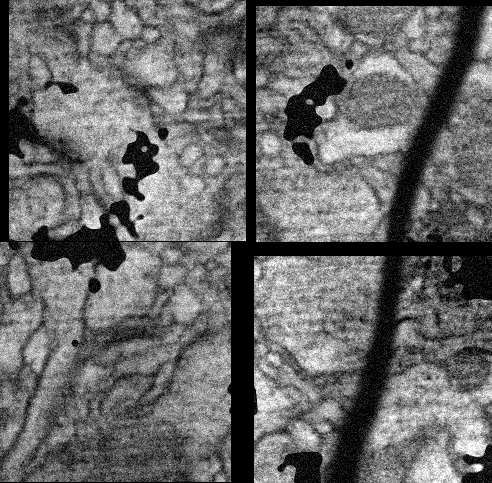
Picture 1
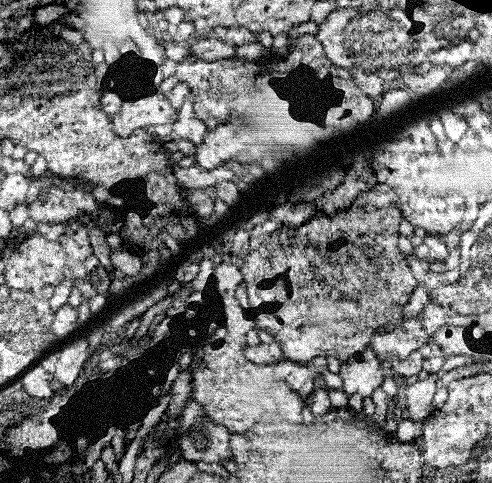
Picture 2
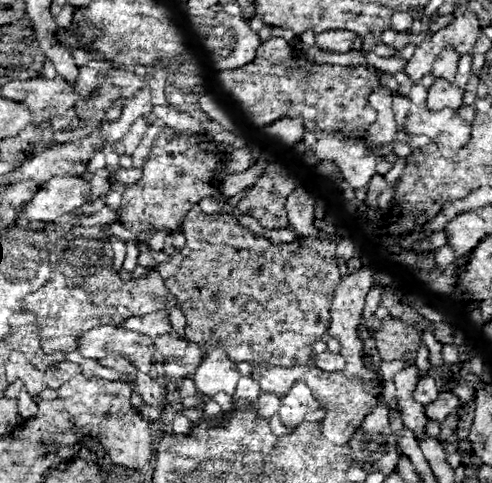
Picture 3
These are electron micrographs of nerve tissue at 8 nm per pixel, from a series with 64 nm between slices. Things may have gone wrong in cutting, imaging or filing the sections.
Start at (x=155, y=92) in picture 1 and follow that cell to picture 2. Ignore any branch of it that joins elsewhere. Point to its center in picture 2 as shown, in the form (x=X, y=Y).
(x=188, y=127)

